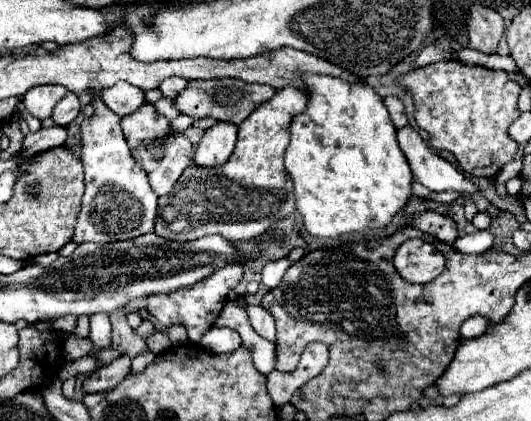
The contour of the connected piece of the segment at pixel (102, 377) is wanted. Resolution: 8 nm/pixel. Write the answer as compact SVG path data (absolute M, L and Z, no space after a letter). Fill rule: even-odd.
M119 356L107 366L97 368L91 378L83 382L83 392L85 394L95 394L95 392L109 392L115 386L119 386L131 372L131 358L129 356Z

